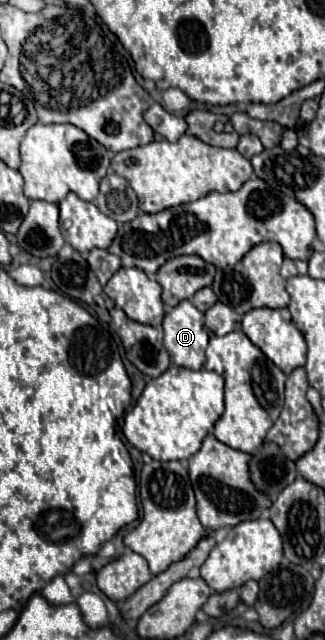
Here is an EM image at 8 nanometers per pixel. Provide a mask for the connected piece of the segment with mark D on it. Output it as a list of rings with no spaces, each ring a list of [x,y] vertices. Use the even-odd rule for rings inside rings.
[[[181,301],[165,315],[163,329],[165,349],[171,359],[185,369],[199,371],[205,365],[205,349],[209,343],[205,315],[191,301]]]

